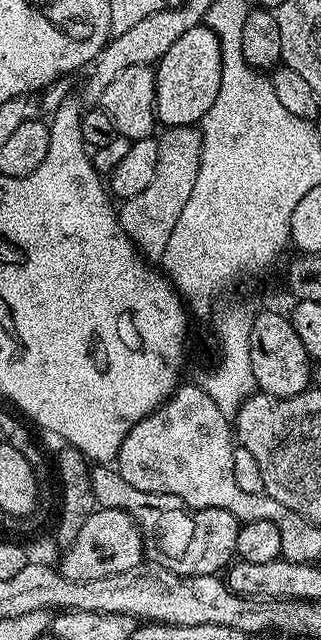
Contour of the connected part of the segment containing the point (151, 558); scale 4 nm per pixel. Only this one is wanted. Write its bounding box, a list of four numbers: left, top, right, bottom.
[92,464,242,576]

